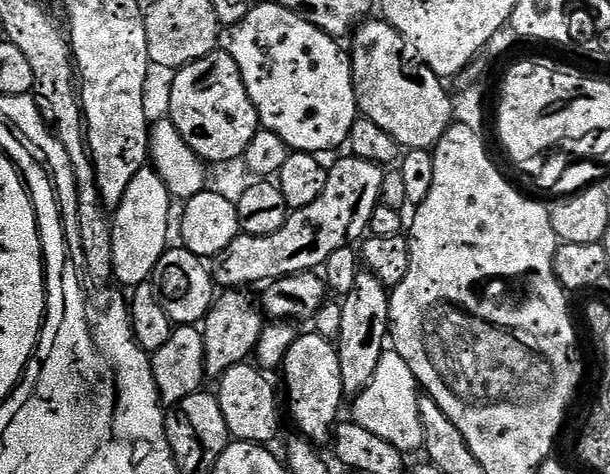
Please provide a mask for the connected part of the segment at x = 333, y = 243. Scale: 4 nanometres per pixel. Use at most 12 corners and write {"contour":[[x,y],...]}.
{"contour":[[345,154],[311,206],[212,261],[222,289],[320,269],[369,232],[386,169]]}

